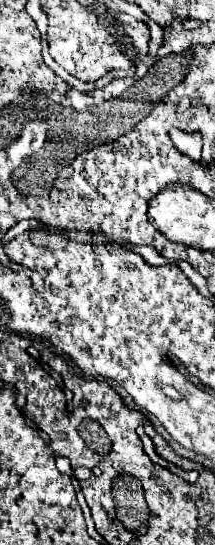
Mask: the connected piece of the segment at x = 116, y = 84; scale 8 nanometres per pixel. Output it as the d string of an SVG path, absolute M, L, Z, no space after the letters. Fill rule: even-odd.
M123 77L123 79L113 79L109 85L105 85L105 89L107 89L107 93L111 95L111 99L115 99L115 95L125 95L125 97L129 97L129 83L127 83L127 79L129 77ZM125 85L127 85L127 91L123 91L125 89Z

